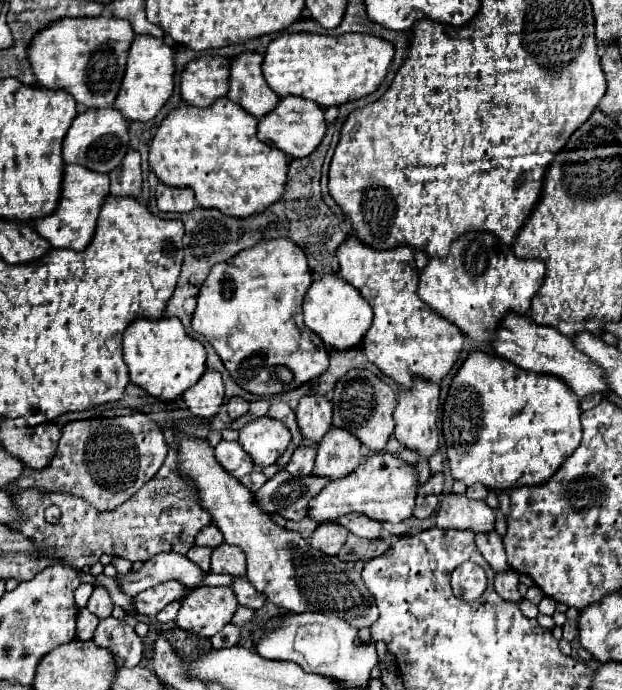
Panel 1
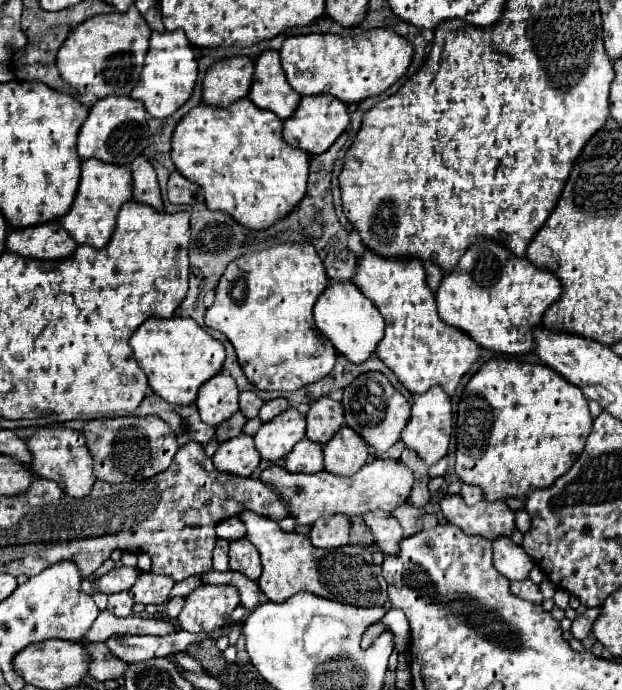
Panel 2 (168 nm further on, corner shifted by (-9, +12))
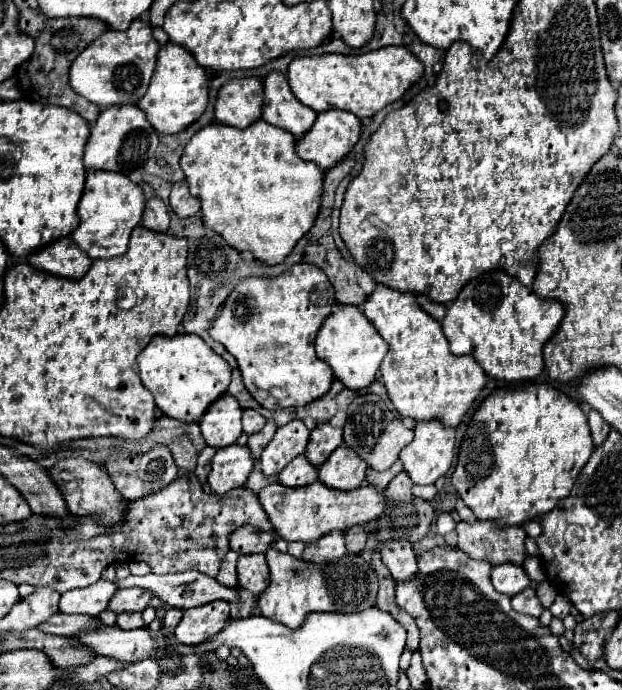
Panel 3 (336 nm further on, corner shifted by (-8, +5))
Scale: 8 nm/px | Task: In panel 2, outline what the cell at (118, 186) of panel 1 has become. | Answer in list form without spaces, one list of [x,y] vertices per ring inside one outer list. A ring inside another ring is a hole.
[[[138,156],[138,160],[134,160],[130,168],[132,168],[132,180],[134,180],[132,200],[144,202],[144,204],[154,206],[156,210],[162,210],[162,196],[160,196],[156,172],[150,160],[146,156]]]

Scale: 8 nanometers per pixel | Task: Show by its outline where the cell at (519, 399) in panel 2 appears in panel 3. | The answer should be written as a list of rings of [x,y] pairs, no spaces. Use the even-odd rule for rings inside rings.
[[[527,385],[515,391],[497,389],[481,403],[471,423],[467,425],[451,483],[477,519],[495,521],[503,527],[523,525],[527,521],[539,519],[543,513],[549,513],[549,509],[569,495],[593,449],[595,445],[591,441],[587,417],[581,407],[565,393],[549,385]]]

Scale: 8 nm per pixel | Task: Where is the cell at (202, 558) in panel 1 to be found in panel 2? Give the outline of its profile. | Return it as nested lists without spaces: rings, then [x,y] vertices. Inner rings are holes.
[[[218,538],[216,546],[214,546],[214,568],[220,572],[228,570],[228,544],[230,542]]]

